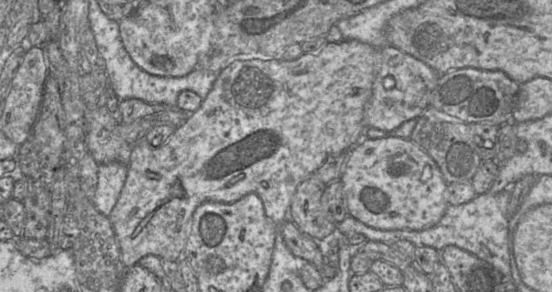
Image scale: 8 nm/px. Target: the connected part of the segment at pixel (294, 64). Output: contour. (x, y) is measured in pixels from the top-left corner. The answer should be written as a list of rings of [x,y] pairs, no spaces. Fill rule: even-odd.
[[[343,40],[341,42],[330,42],[326,43],[320,51],[317,53],[303,53],[299,58],[292,60],[292,61],[286,61],[284,59],[269,59],[269,60],[261,60],[259,58],[251,59],[251,60],[236,60],[230,63],[226,68],[221,70],[218,74],[218,77],[213,85],[212,90],[207,95],[207,97],[203,100],[201,107],[193,112],[188,114],[188,118],[179,126],[176,128],[176,131],[172,135],[172,137],[169,139],[169,141],[157,148],[152,147],[148,141],[145,139],[145,137],[141,138],[133,147],[133,151],[130,158],[130,163],[128,164],[128,174],[127,178],[124,184],[124,187],[121,191],[120,197],[113,208],[109,220],[111,222],[111,225],[113,227],[113,230],[115,232],[117,242],[119,245],[120,253],[121,253],[121,259],[124,264],[124,266],[128,269],[136,264],[138,264],[139,260],[143,258],[146,255],[155,255],[161,258],[162,260],[169,260],[169,261],[179,261],[182,258],[182,255],[184,253],[184,249],[186,246],[186,241],[189,235],[189,231],[191,228],[192,220],[193,220],[193,214],[196,210],[196,208],[206,201],[214,201],[214,202],[221,202],[221,203],[234,203],[238,200],[240,200],[242,197],[249,193],[256,193],[262,200],[266,216],[269,217],[276,223],[277,225],[281,225],[283,222],[289,219],[289,209],[292,202],[292,198],[297,190],[297,187],[301,182],[303,182],[305,179],[307,179],[310,175],[314,174],[318,168],[320,168],[329,158],[337,156],[341,154],[342,152],[349,151],[352,147],[354,147],[356,144],[358,144],[363,138],[365,138],[365,122],[364,122],[364,109],[365,105],[367,104],[371,93],[372,93],[372,86],[376,77],[376,74],[380,67],[380,50],[376,49],[366,43],[362,43],[357,40]]]

